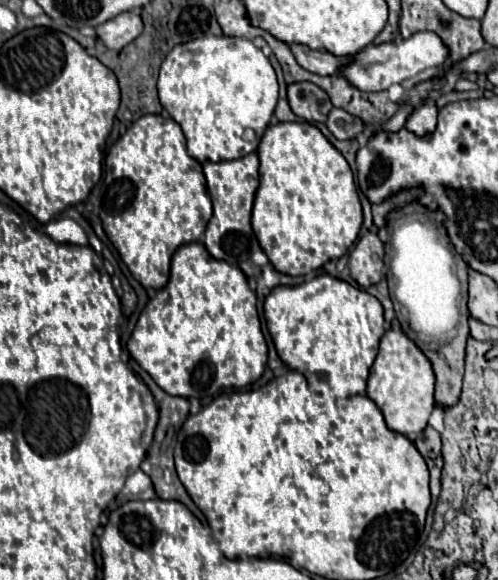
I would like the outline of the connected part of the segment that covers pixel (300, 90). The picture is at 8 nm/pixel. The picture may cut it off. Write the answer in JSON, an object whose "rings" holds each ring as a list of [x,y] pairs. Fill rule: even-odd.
{"rings":[[[314,83],[288,85],[288,103],[292,111],[308,123],[326,123],[332,103],[328,95]]]}

